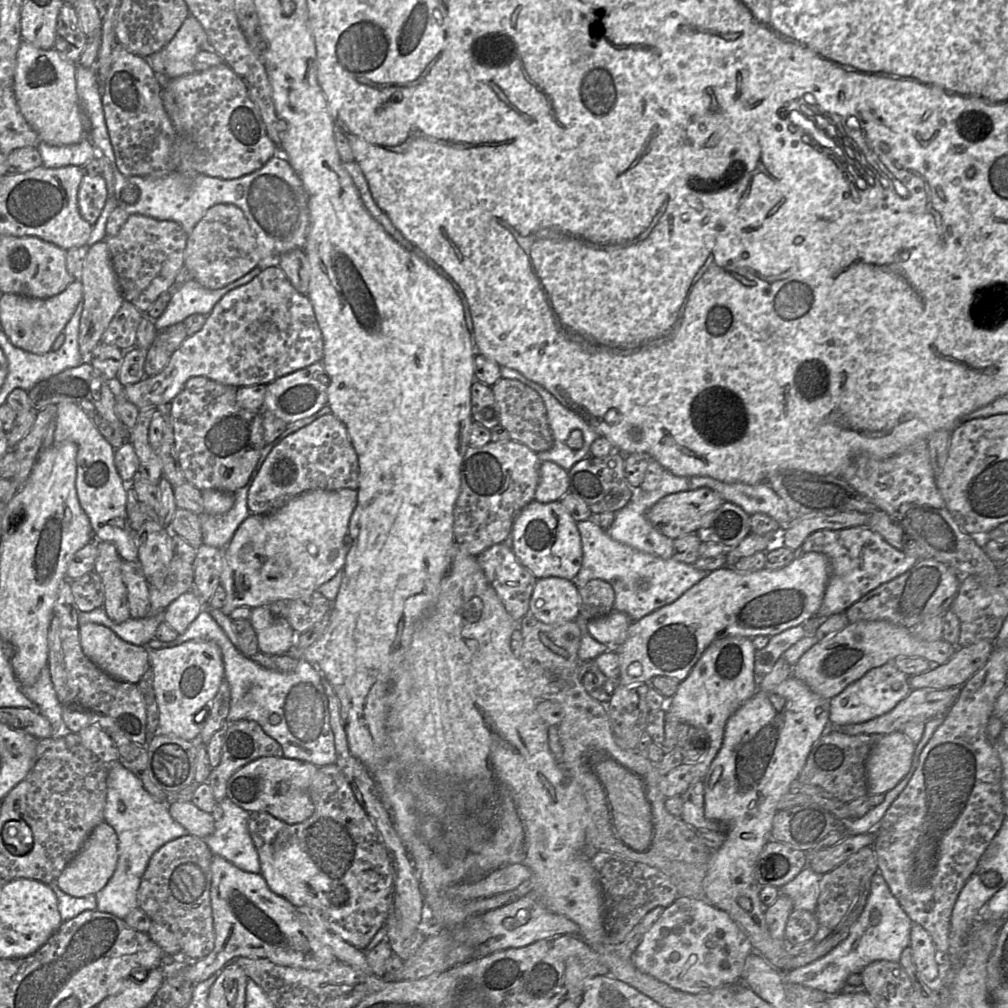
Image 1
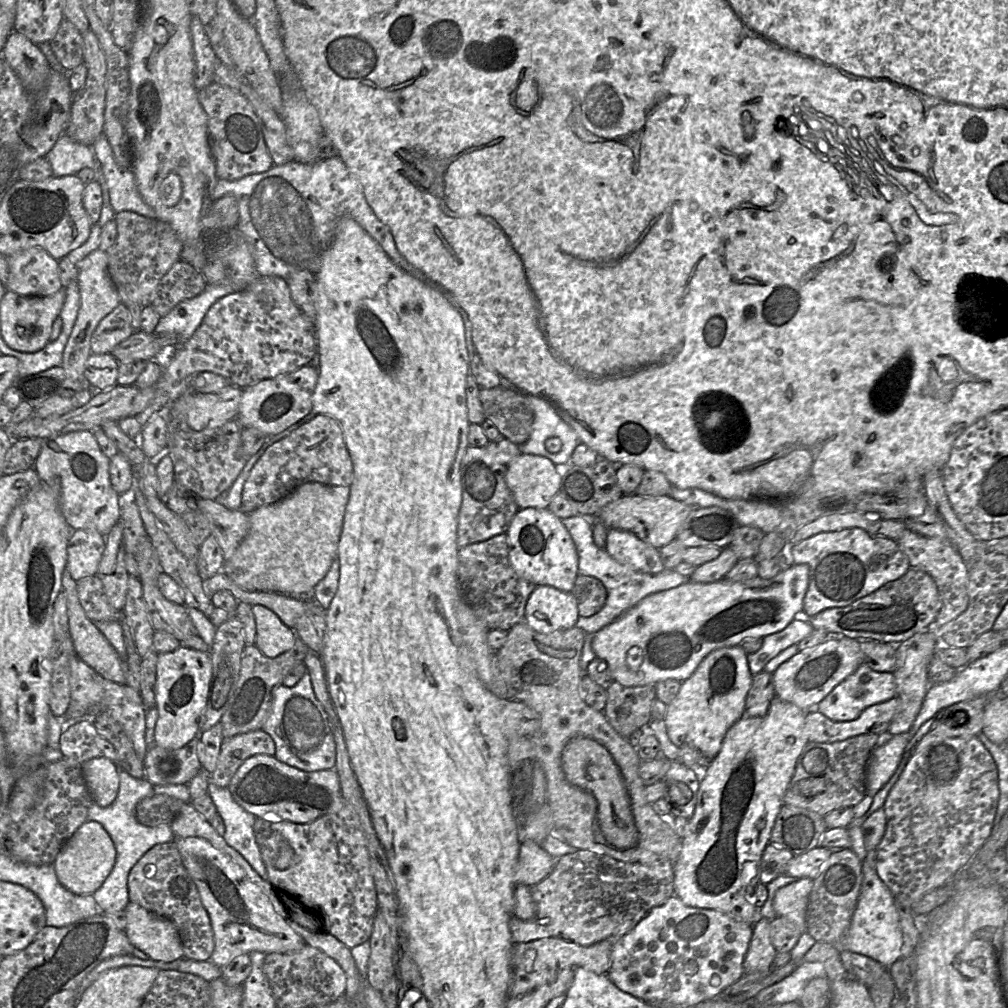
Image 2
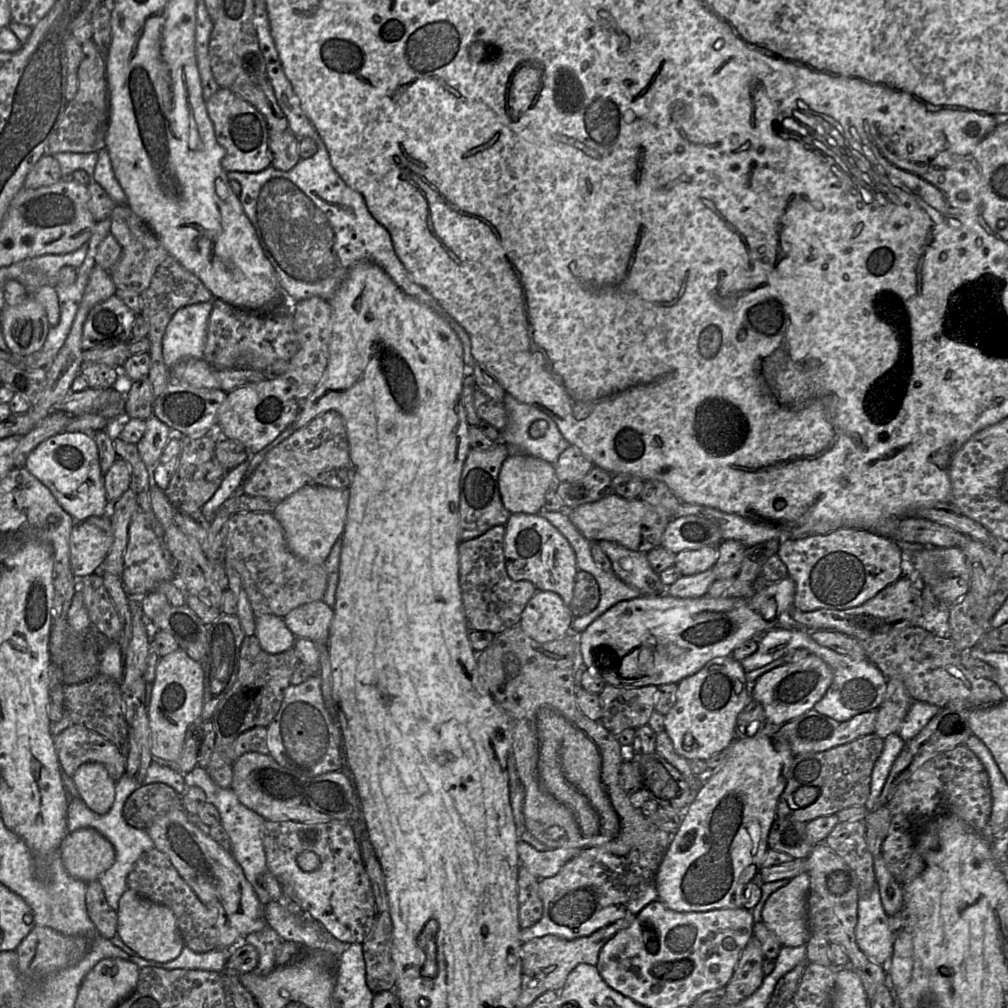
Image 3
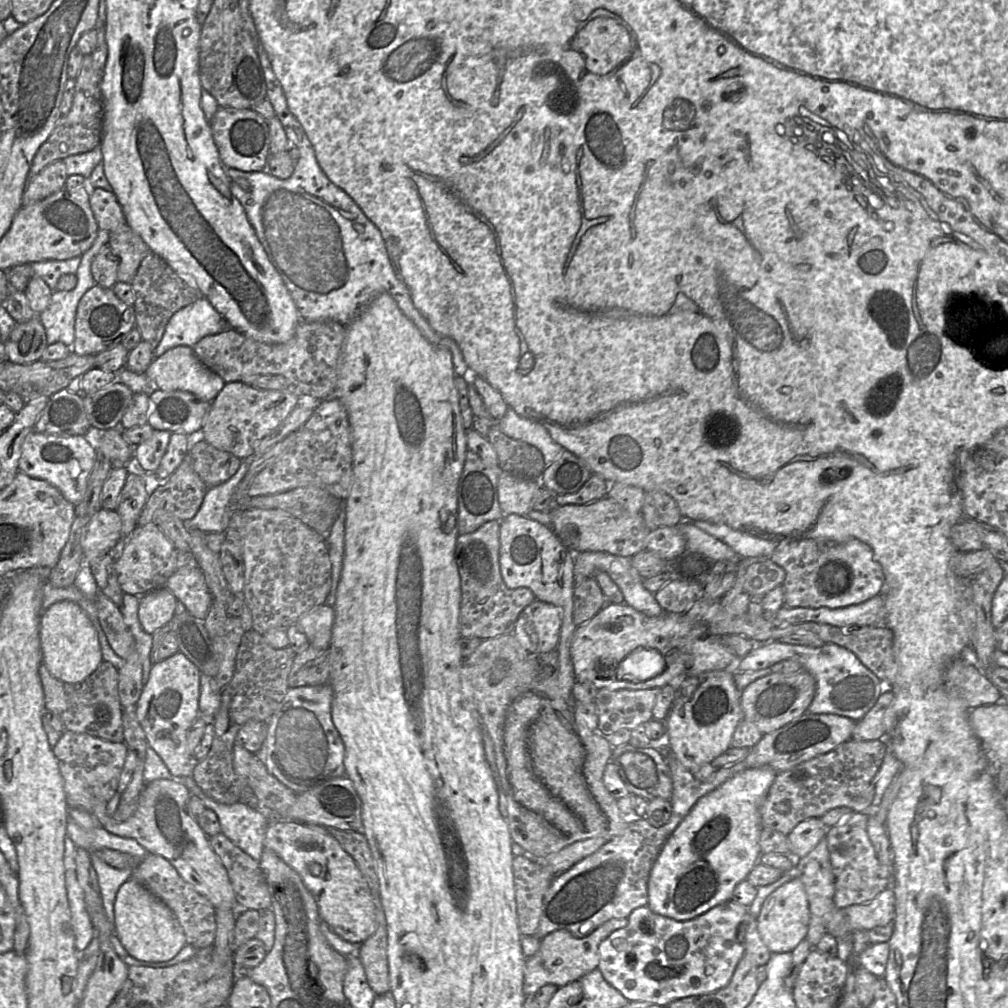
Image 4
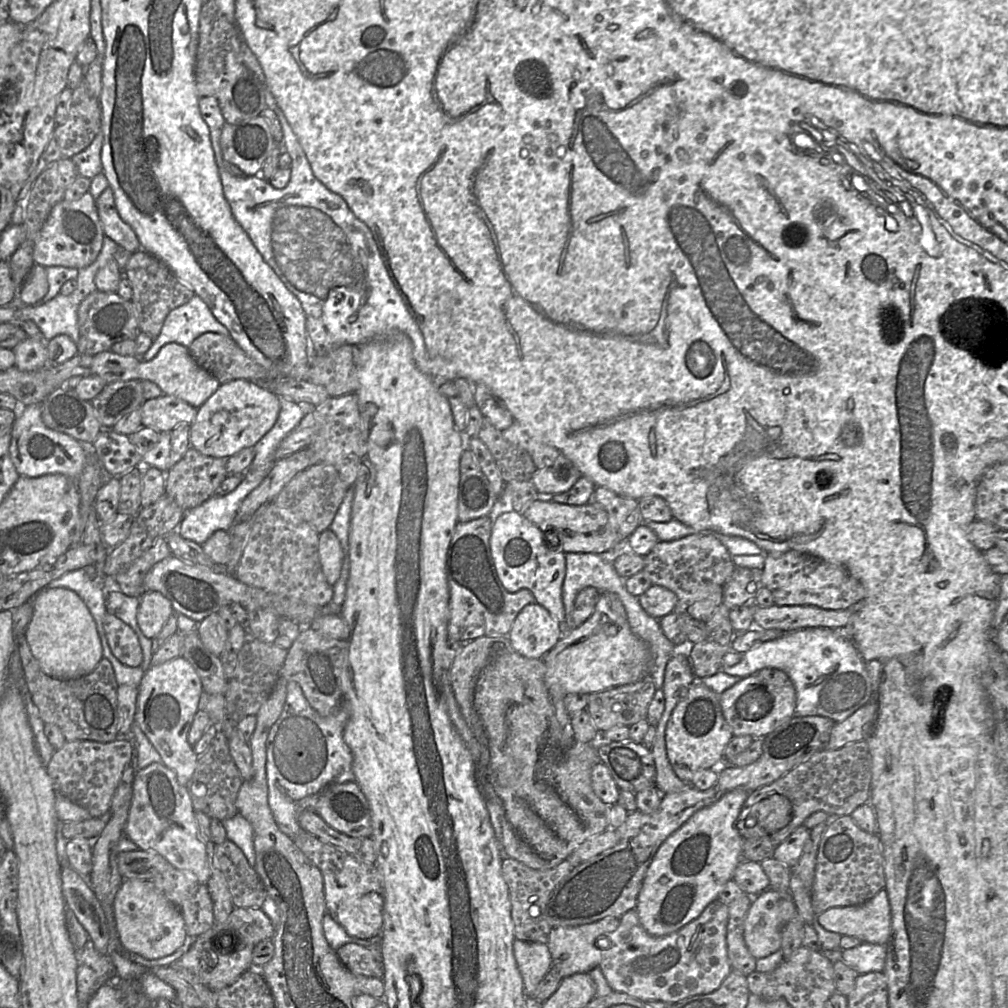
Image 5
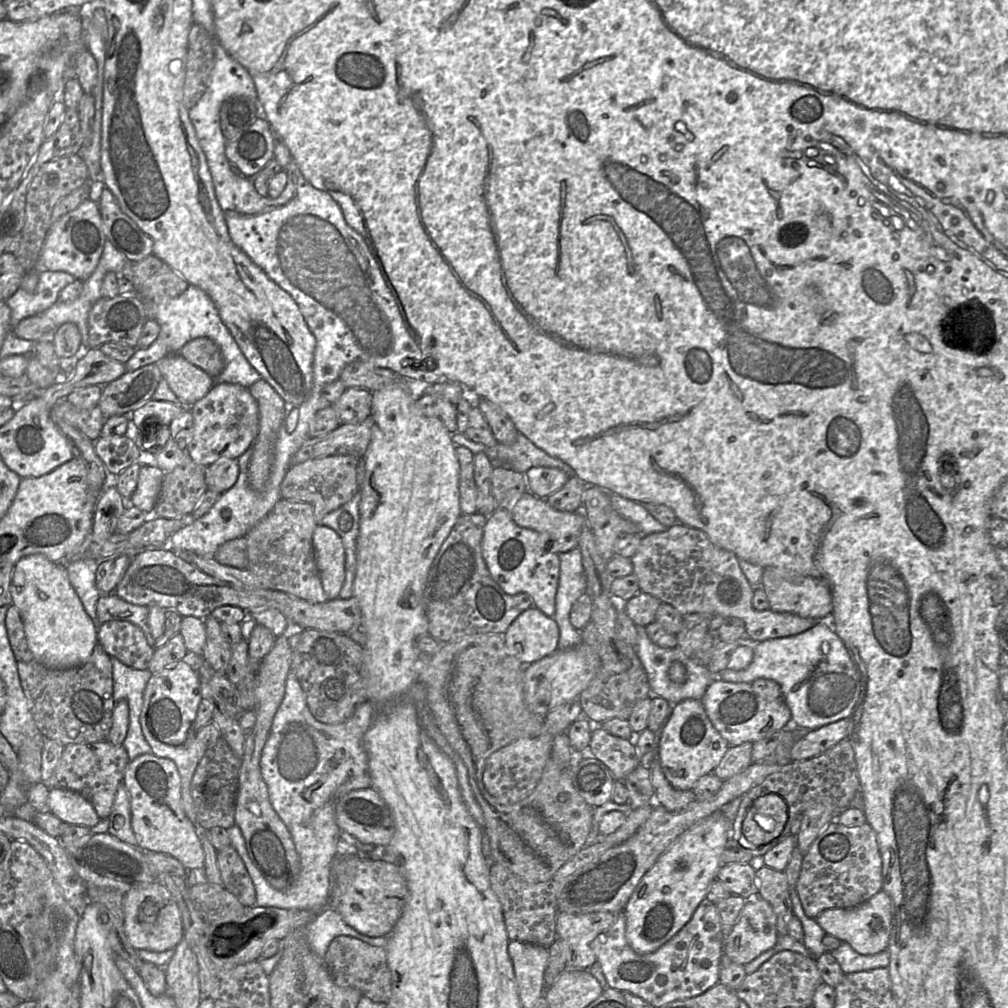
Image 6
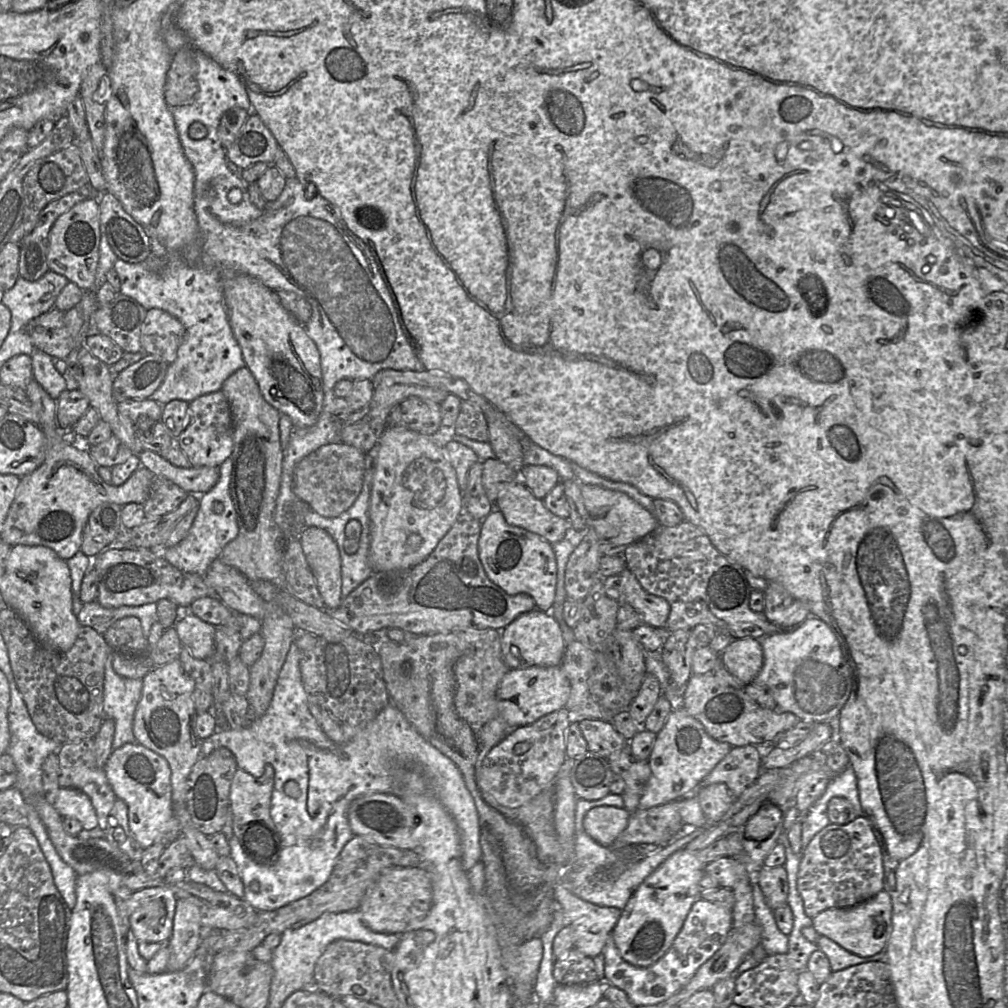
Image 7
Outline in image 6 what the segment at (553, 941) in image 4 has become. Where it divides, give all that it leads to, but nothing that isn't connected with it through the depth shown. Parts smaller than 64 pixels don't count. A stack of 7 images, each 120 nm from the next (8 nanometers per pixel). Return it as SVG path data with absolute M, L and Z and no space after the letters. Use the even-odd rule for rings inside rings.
M558 912L556 934L568 946L568 969L589 969L597 961L592 942L616 922L617 916L611 912Z

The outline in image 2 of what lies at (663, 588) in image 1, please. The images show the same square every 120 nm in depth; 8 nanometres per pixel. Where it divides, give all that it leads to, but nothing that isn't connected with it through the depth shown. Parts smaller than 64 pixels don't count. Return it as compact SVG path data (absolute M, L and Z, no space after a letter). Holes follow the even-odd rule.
M580 514L562 519L562 522L569 531L577 549L578 572L599 579L607 590L607 599L602 609L590 617L580 616L576 623L576 627L584 630L586 634L594 634L611 624L648 595L677 587L689 581L689 577L681 575L673 569L664 569L658 574L648 574L620 564L605 549L596 546L593 540L594 525Z

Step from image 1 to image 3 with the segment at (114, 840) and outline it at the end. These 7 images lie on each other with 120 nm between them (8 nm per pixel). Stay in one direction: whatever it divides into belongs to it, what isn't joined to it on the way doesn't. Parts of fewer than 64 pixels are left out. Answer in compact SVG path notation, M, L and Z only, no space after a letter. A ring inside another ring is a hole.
M94 828L67 833L59 854L66 871L86 883L98 880L115 862L114 846Z

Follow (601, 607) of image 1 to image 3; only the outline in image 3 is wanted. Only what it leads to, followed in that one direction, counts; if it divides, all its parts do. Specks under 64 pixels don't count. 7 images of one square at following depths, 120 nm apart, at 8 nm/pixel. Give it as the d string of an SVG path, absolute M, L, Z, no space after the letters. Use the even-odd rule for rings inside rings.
M578 570L570 604L574 617L588 615L597 607L599 601L600 590L595 578L588 572Z

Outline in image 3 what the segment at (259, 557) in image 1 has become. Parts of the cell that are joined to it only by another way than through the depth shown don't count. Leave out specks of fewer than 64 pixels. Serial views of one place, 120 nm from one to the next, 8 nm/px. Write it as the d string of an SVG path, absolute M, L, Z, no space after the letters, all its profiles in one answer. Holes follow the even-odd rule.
M306 485L293 494L289 495L285 499L281 500L276 504L276 507L272 511L272 514L275 516L275 518L280 522L283 530L284 530L284 535L285 539L287 542L287 545L290 549L290 551L300 558L303 561L306 561L311 564L324 564L327 557L329 556L329 553L335 544L335 542L338 540L339 537L342 537L343 532L344 532L344 526L345 526L345 521L346 521L346 516L347 516L347 510L348 510L348 504L349 504L349 489L336 489L332 487L327 487L323 485Z

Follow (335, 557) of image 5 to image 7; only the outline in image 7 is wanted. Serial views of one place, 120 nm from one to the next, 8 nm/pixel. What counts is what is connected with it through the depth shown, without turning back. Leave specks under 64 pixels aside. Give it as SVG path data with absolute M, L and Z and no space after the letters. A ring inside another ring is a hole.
M315 526L305 528L299 539L325 609L337 608L343 597L341 556L336 541L327 531Z

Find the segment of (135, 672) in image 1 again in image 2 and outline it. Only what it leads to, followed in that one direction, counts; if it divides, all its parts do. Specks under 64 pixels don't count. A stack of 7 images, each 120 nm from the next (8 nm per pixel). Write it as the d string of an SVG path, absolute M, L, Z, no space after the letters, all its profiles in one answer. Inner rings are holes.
M66 568L62 573L62 590L66 596L70 636L77 656L105 679L118 684L125 684L125 674L122 668L122 661L105 636L86 616L79 601L77 581L71 577Z

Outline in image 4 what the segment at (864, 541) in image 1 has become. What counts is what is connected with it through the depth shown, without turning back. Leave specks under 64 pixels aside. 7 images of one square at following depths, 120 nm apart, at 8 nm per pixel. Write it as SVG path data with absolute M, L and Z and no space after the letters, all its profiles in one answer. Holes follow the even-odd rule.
M852 538L843 543L818 539L781 541L770 559L784 569L784 606L796 608L843 608L863 603L885 590L885 576L872 549Z

